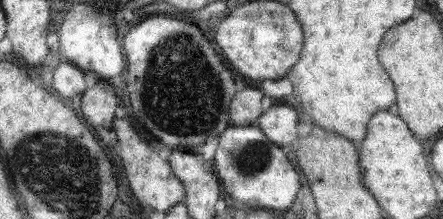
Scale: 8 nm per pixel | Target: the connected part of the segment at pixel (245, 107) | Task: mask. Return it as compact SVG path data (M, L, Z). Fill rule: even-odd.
M259 90L239 92L239 96L235 96L231 104L232 127L259 127L258 118L264 114L261 103L263 97Z

